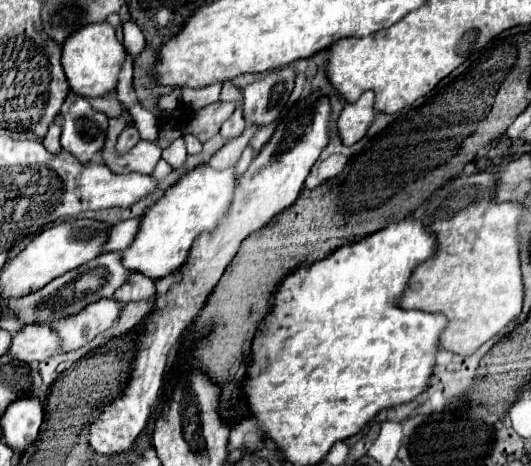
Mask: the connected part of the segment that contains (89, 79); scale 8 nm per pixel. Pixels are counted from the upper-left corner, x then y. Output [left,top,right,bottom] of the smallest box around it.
[62,23,126,97]

